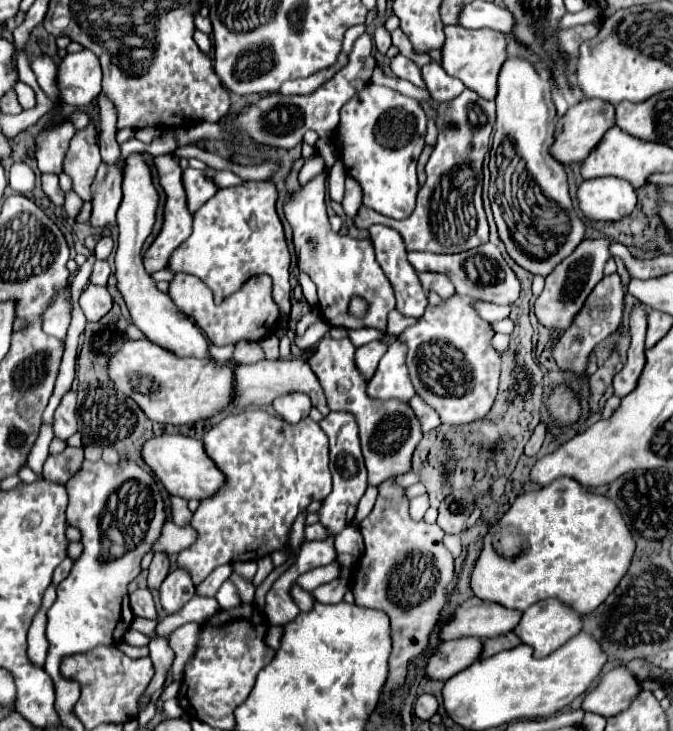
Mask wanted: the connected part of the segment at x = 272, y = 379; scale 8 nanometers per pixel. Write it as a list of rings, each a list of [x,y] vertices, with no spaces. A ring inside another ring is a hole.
[[[262,359],[254,365],[242,365],[236,369],[236,389],[238,391],[236,391],[234,407],[230,411],[240,411],[240,409],[248,409],[248,407],[266,409],[266,407],[270,407],[272,399],[298,391],[298,393],[306,393],[312,399],[312,407],[316,407],[322,415],[330,413],[324,389],[320,385],[320,381],[316,379],[314,371],[310,369],[308,361],[304,361],[304,359],[276,359],[276,361]]]

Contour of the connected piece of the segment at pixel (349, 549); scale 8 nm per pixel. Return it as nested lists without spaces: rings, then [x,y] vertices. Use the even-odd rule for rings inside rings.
[[[350,523],[338,537],[336,537],[336,543],[334,543],[334,549],[336,549],[336,555],[342,555],[342,553],[350,553],[350,555],[362,555],[362,549],[358,549],[362,545],[362,535],[360,535],[360,529],[358,525]]]

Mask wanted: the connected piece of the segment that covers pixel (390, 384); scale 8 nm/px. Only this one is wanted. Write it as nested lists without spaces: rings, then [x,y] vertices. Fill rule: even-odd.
[[[394,341],[386,355],[382,357],[376,375],[368,383],[368,397],[372,399],[398,399],[400,403],[408,403],[416,391],[408,379],[408,369],[404,363],[406,347]]]

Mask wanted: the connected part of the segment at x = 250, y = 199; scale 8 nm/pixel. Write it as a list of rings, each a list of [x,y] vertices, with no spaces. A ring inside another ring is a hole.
[[[272,179],[264,181],[244,181],[242,185],[218,189],[218,193],[208,199],[194,213],[192,235],[172,253],[172,263],[168,265],[176,273],[190,273],[200,277],[216,295],[216,299],[228,297],[238,291],[250,277],[266,273],[274,281],[272,299],[278,305],[280,319],[276,331],[282,329],[290,317],[290,251],[284,239],[284,227],[276,213],[278,189]]]

